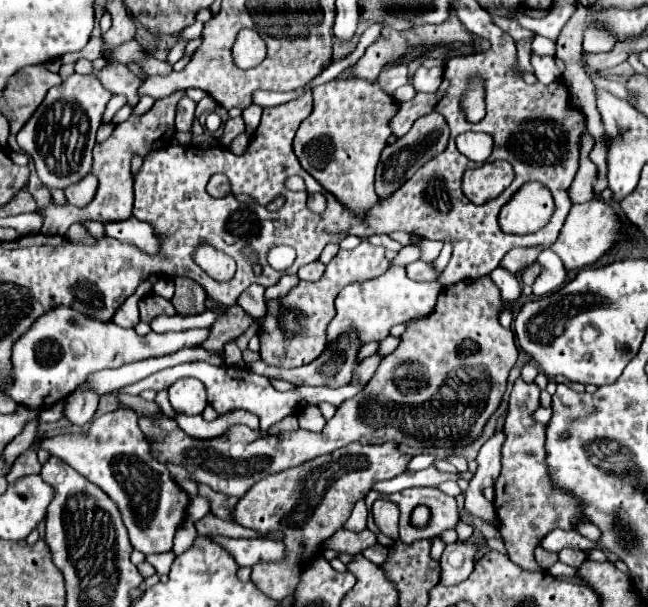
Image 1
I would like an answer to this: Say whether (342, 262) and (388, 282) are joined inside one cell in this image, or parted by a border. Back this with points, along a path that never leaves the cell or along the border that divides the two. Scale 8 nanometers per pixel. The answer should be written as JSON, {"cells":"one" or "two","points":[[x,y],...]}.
{"cells":"two","points":[[328,342],[327,329],[329,323],[335,318],[335,301],[339,293],[351,283],[370,281],[375,277],[380,277],[389,269],[390,264]]}

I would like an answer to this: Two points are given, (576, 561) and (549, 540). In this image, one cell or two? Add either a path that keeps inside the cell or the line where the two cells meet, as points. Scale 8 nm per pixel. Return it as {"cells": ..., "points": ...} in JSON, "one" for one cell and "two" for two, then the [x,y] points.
{"cells":"two","points":[[557,554],[565,548],[573,548],[576,550],[583,550],[586,552]]}

